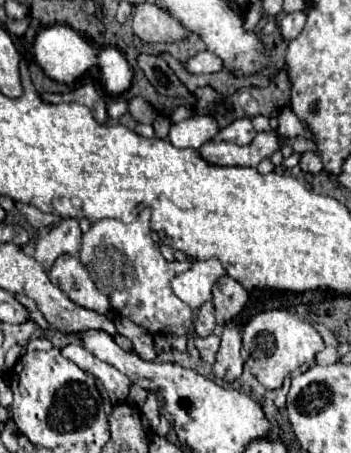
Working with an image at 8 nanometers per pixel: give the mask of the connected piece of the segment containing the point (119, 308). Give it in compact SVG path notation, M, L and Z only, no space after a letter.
M142 209L138 219L130 225L116 221L116 219L100 219L96 223L92 223L90 231L84 233L82 237L82 253L80 253L80 261L84 263L84 267L88 269L92 281L96 283L96 287L108 295L110 305L114 307L114 311L122 317L128 317L130 321L134 321L136 325L144 327L150 333L170 333L170 335L186 335L192 327L192 311L190 307L180 301L174 291L172 291L172 277L183 273L190 269L192 261L166 261L162 257L162 253L158 251L158 247L154 247L154 241L150 237L150 209Z

